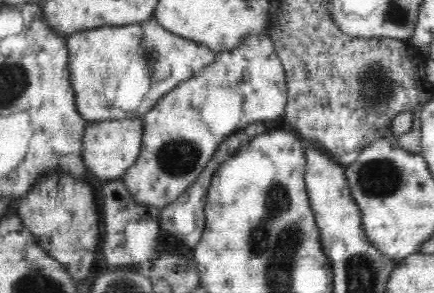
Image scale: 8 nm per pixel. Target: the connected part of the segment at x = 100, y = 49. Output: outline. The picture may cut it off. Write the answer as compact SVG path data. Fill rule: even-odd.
M154 18L133 25L106 25L72 33L67 38L67 46L68 70L76 97L76 109L88 123L126 117L142 118L169 90L196 76L205 66L214 62L217 55L202 43L171 34ZM136 56L142 56L148 64L148 92L142 96L138 108L124 111L110 104L106 94L106 76L110 72L120 71L122 66L128 64L127 60L132 60Z

